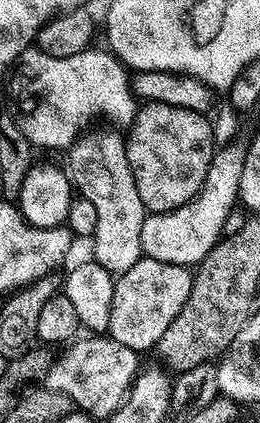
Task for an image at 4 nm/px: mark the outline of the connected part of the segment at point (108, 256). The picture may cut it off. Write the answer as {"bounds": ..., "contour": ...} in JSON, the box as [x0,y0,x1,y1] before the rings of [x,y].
{"bounds":[67,131,146,274],"contour":[[[86,131],[73,141],[68,149],[69,164],[67,171],[70,181],[79,193],[80,199],[91,202],[95,206],[95,214],[99,214],[99,222],[95,226],[95,234],[91,238],[93,244],[92,259],[104,266],[109,273],[120,274],[131,270],[137,260],[142,259],[141,231],[146,218],[146,210],[139,198],[139,190],[135,190],[135,180],[131,174],[131,166],[127,162],[125,143],[122,133]]]}

